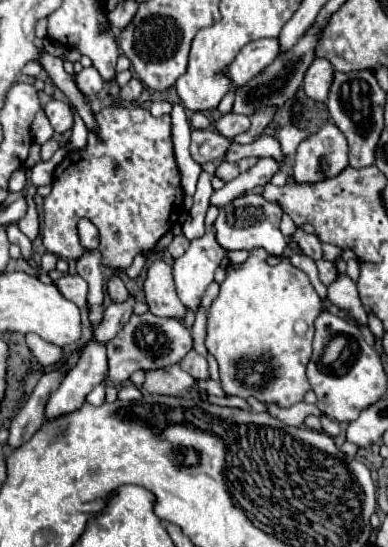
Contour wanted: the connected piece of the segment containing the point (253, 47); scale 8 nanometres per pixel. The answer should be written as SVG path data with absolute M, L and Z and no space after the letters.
M258 39L248 43L226 69L226 75L232 79L236 87L248 83L254 75L258 75L264 67L268 67L280 53L278 39Z

